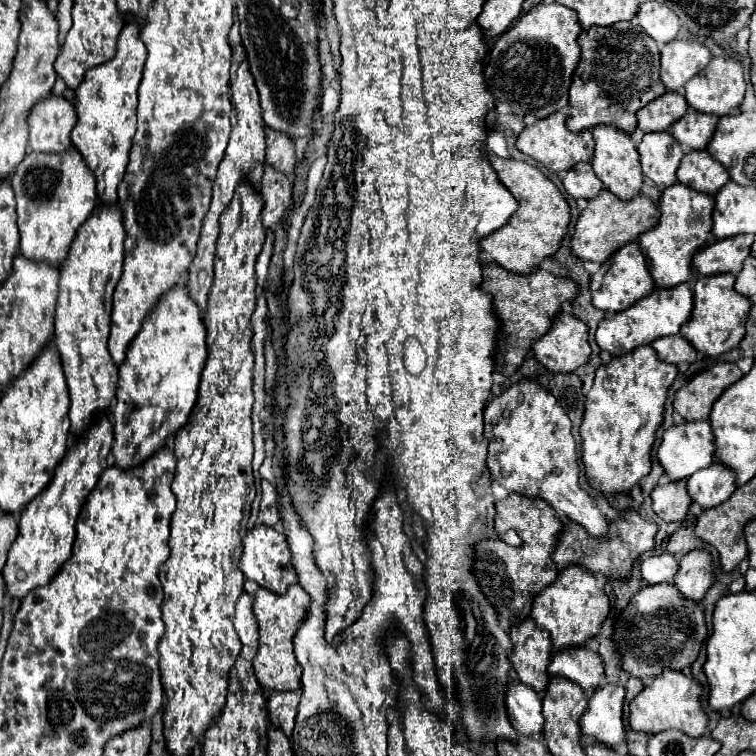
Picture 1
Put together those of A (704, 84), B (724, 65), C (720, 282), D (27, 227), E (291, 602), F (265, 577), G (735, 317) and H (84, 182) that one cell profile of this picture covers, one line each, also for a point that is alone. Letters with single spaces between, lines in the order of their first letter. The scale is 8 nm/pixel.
A B
C G
D H
E
F

